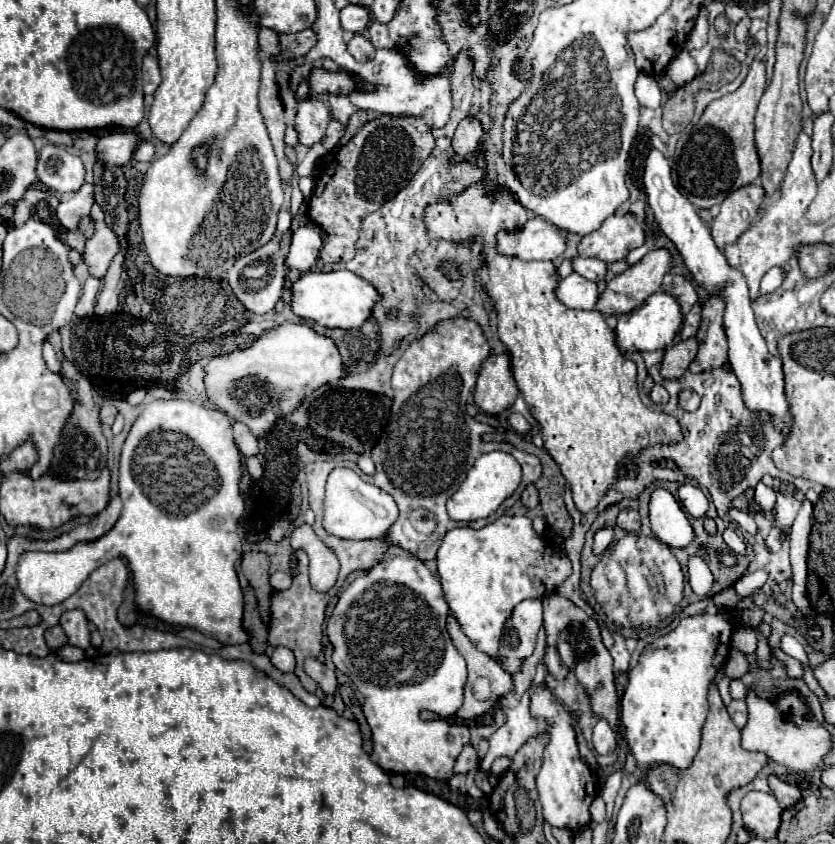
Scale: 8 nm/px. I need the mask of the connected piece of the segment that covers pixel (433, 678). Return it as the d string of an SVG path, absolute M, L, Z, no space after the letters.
M394 546L386 552L380 564L342 590L338 604L328 618L326 634L334 648L332 662L342 674L348 674L366 698L362 710L372 730L374 744L370 758L388 774L424 774L434 780L448 780L452 776L456 756L464 744L470 742L466 726L448 724L446 720L424 722L420 720L420 714L410 714L412 710L430 710L440 718L450 718L464 702L468 668L464 656L456 650L446 632L446 616L448 604L442 596L438 578L434 578L434 574L410 552Z

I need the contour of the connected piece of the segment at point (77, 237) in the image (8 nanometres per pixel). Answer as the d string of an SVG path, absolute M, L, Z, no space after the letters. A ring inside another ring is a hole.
M66 230L66 232L64 232L64 242L66 242L72 250L84 254L84 242L86 242L86 236L84 236L80 230Z

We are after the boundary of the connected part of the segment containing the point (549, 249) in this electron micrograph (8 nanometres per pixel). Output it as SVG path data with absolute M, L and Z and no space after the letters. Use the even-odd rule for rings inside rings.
M536 216L518 230L500 230L496 234L496 250L522 260L554 260L564 252L564 236L564 230Z

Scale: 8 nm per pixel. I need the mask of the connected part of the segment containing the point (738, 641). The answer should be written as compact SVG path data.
M736 626L732 632L732 646L744 654L754 654L758 646L756 632L746 626Z

